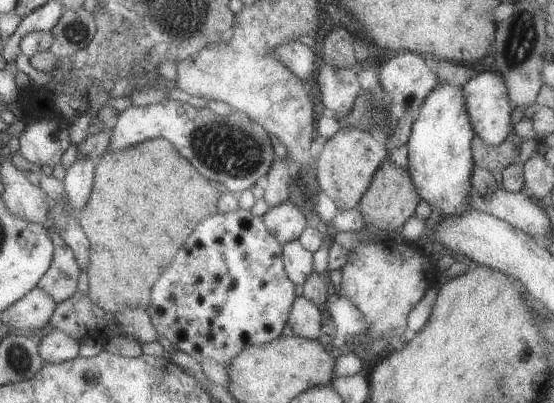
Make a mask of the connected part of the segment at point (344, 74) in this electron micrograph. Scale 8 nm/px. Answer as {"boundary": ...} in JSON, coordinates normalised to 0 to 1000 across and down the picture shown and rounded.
{"boundary":[[[574,156],[574,211],[588,283],[617,293],[634,268],[652,218],[644,203],[644,171],[606,169]]]}

